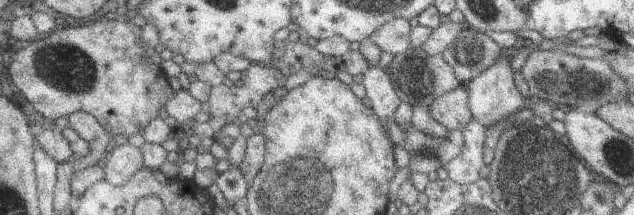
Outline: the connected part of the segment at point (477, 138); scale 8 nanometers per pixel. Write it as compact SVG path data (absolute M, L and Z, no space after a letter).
M470 119L461 130L463 145L460 152L450 159L443 168L447 178L458 184L468 184L480 178L478 171L482 168L485 129L479 122Z

